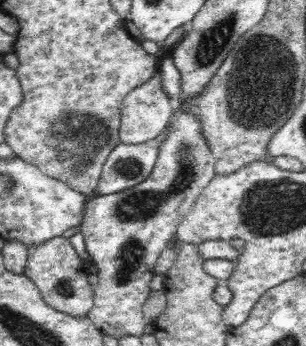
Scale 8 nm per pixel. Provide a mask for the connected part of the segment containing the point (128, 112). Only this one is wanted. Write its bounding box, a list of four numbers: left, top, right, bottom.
[119,71,175,144]

